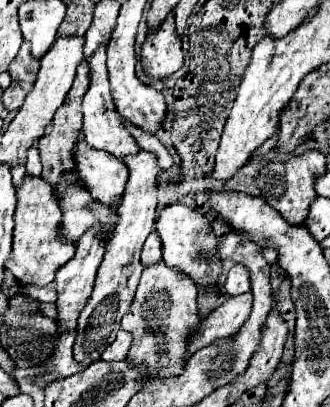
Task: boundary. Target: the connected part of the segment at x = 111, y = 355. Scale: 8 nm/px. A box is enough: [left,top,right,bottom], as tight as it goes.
[102,331,132,361]

